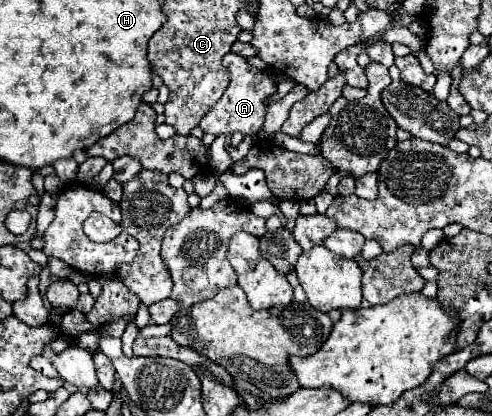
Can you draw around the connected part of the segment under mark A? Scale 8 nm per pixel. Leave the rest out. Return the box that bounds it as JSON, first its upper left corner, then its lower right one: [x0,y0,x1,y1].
[199,53,277,135]

